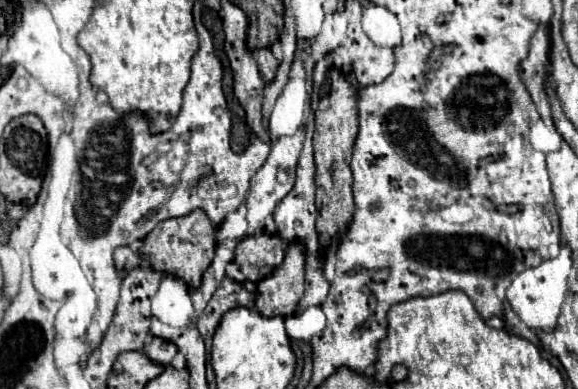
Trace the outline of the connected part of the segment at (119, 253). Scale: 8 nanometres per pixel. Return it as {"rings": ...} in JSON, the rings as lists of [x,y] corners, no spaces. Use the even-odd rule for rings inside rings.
{"rings":[[[127,246],[117,248],[115,254],[113,254],[113,258],[115,258],[115,268],[117,268],[117,270],[125,270],[125,272],[129,272],[129,270],[133,270],[133,268],[139,268],[139,266],[141,266],[141,260],[143,260],[137,252],[133,252],[133,250],[127,248]]]}

